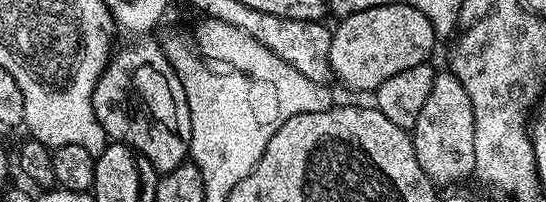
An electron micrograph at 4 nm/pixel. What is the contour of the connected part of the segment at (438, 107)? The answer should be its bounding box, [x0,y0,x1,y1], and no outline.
[410,73,475,186]

